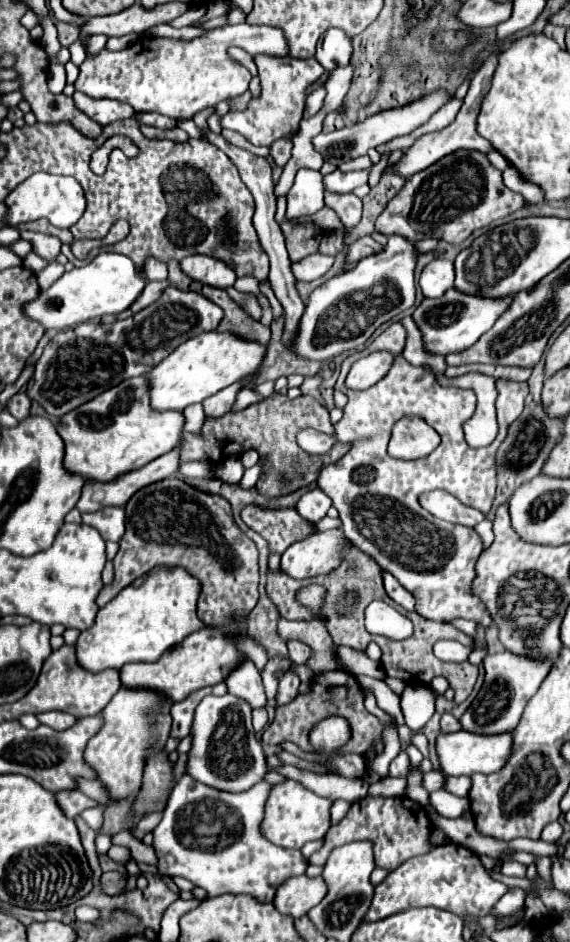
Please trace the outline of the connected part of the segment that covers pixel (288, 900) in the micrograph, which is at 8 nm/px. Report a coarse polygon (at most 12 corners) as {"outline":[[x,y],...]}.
{"outline":[[296,876],[278,886],[272,904],[302,918],[324,896],[318,878]]}

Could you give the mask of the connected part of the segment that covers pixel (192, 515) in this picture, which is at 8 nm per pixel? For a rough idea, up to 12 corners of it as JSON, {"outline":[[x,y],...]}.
{"outline":[[166,478],[138,490],[114,582],[156,566],[200,580],[198,618],[244,622],[258,550],[230,502]]}

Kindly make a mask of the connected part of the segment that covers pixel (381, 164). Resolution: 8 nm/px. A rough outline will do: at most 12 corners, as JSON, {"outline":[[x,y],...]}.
{"outline":[[390,154],[373,165],[368,180],[370,188],[376,186],[387,166]]}

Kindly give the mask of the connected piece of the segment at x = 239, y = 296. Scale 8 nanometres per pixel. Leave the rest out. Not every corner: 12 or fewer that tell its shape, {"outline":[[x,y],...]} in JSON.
{"outline":[[228,288],[238,304],[242,304],[252,318],[260,320],[258,300],[254,294],[244,294]]}

